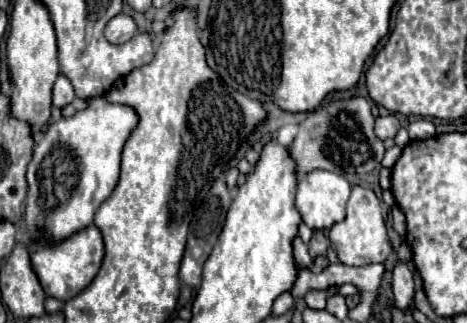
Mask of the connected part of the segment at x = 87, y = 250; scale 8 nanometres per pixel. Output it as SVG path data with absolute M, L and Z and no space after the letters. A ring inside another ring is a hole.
M87 226L85 230L73 234L71 238L63 240L61 244L53 244L53 246L43 246L43 242L35 242L31 244L31 264L35 268L35 274L39 276L39 282L45 290L47 296L57 298L61 302L71 300L73 296L77 296L83 288L87 288L93 278L97 276L101 262L103 262L103 238L97 226Z

